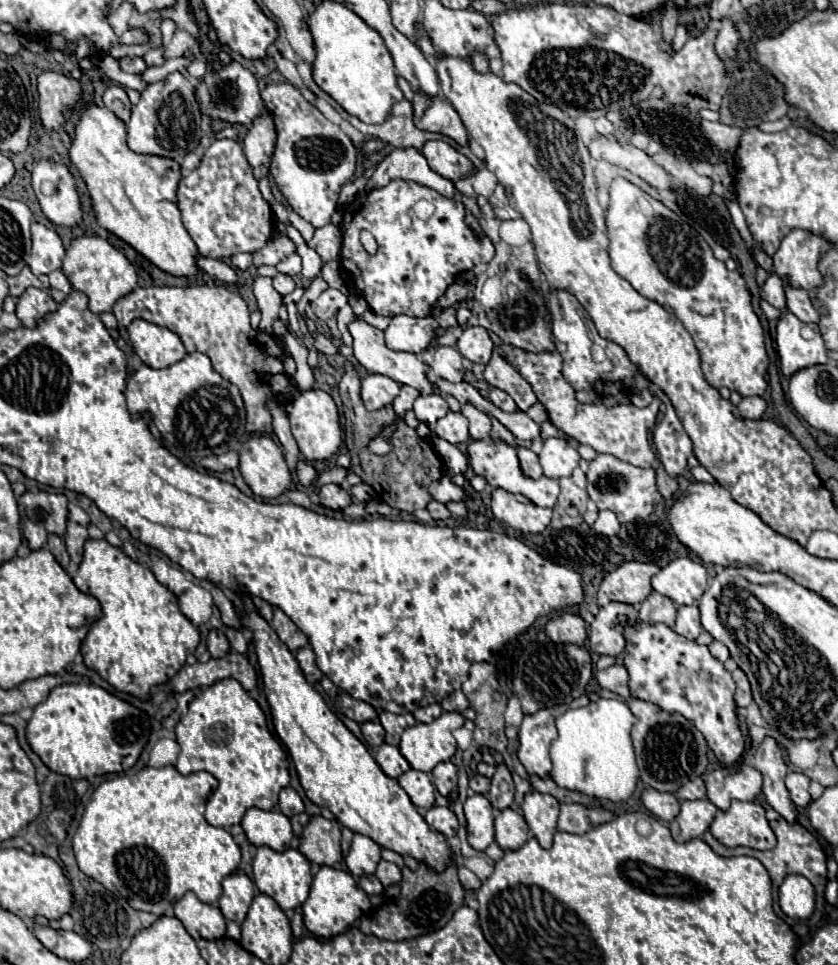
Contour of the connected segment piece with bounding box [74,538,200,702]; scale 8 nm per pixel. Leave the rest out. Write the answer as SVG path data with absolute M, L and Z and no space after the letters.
M90 538L86 542L84 560L78 568L78 574L74 576L74 584L84 594L94 596L104 612L104 616L92 624L88 636L82 642L84 664L118 692L132 694L138 700L148 702L152 698L152 690L174 678L176 672L186 664L188 654L196 650L200 642L198 628L180 612L176 596L154 578L150 568L130 560L120 548L110 546L106 540Z

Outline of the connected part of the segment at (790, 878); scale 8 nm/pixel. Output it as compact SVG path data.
M788 875L780 884L780 908L790 918L810 918L814 910L814 888L801 875Z

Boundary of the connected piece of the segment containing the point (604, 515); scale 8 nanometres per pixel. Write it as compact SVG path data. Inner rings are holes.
M602 510L598 514L598 518L593 525L593 528L598 534L611 537L619 532L621 524L614 512Z

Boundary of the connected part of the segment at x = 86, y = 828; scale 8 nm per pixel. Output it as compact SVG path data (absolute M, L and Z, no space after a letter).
M164 766L164 768L142 768L140 772L132 774L132 776L118 776L118 778L112 778L112 780L106 780L102 782L94 794L92 794L92 800L88 802L86 810L84 810L84 816L82 816L82 822L80 822L80 828L72 840L72 848L74 848L74 854L76 854L76 860L78 860L78 866L80 870L90 876L92 880L100 882L102 886L106 886L110 892L118 892L122 898L126 898L126 902L134 908L134 910L144 910L144 912L150 912L154 916L166 916L172 906L176 904L176 900L180 900L188 890L194 892L198 896L198 900L206 902L206 904L216 904L220 894L222 894L222 880L230 874L236 872L238 864L240 864L240 848L238 844L234 842L234 838L224 830L224 828L214 828L206 822L204 818L204 806L206 806L206 798L212 794L212 790L218 786L218 780L208 774L208 772L196 772L196 774L188 774L188 776L182 776L178 774L178 770L174 766Z

